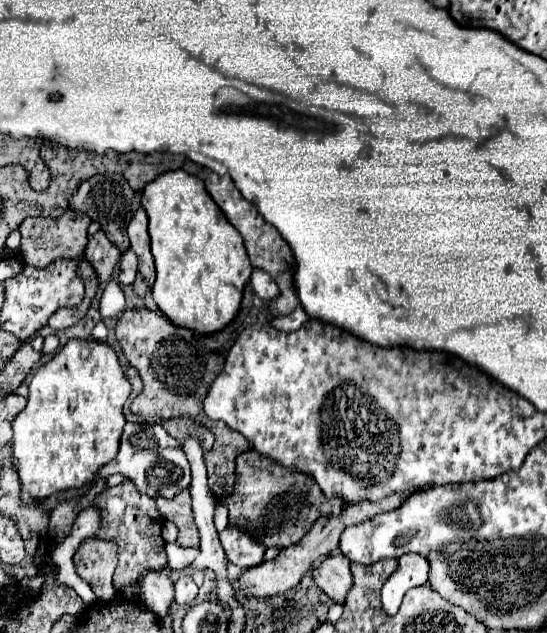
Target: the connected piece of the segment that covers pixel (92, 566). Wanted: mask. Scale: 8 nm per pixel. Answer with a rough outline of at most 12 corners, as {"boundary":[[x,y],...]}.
{"boundary":[[86,538],[74,554],[78,576],[100,602],[112,584],[116,542]]}

